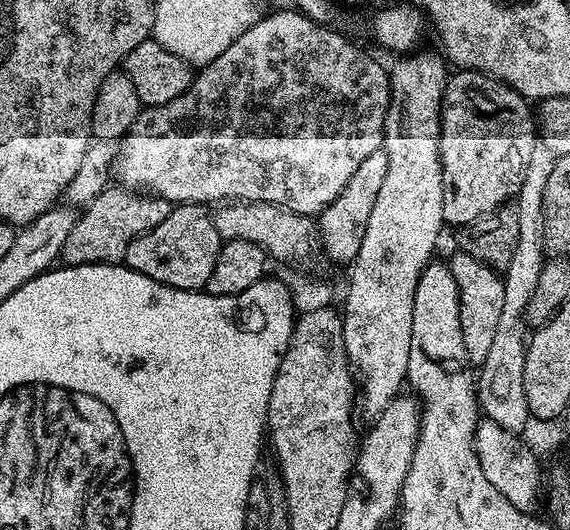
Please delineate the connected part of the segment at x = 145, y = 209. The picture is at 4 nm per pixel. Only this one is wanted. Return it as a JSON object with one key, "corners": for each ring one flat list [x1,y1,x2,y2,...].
{"corners":[[107,187,90,205,80,210,67,243,63,243,60,260,65,265,116,265,124,262,127,247,139,235,159,227,167,215,171,215,174,202,154,197,152,193,142,193,124,187]]}

